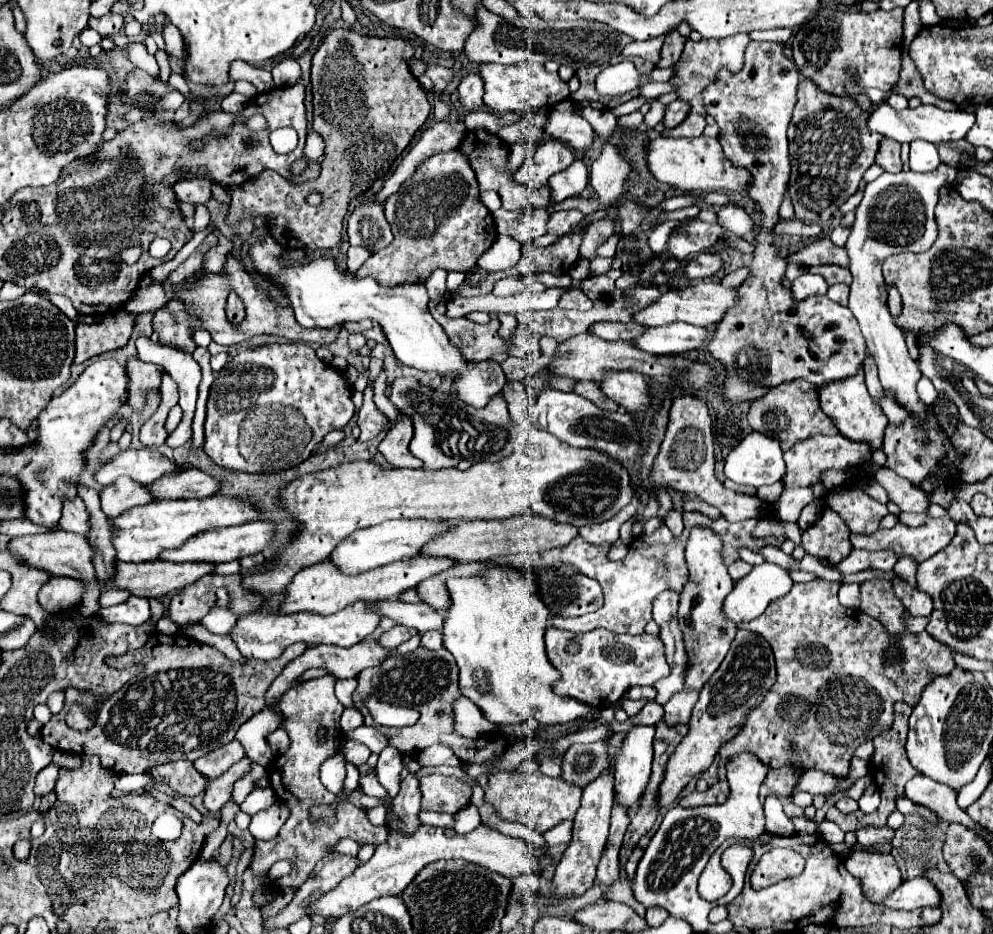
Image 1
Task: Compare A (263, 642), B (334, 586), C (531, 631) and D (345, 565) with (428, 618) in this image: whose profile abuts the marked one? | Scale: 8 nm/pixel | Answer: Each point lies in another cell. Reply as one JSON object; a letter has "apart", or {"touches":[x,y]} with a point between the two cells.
{"A":{"touches":[374,612]},"B":{"touches":[385,599]},"C":{"touches":[442,622]},"D":"apart"}

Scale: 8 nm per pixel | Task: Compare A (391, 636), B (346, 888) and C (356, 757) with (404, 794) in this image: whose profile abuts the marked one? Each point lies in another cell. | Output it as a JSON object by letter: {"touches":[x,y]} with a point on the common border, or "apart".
{"A":"apart","B":{"touches":[403,831]},"C":"apart"}

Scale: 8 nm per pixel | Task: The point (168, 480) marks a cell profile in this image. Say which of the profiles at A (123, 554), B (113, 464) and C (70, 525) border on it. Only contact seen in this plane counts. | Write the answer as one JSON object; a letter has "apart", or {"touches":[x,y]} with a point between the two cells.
{"A":{"touches":[184,498]},"B":{"touches":[162,475]},"C":"apart"}

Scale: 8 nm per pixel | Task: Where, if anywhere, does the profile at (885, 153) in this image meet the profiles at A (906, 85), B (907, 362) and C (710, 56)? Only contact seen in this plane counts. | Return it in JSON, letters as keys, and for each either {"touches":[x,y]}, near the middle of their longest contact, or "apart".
{"A":"apart","B":{"touches":[893,172]},"C":"apart"}

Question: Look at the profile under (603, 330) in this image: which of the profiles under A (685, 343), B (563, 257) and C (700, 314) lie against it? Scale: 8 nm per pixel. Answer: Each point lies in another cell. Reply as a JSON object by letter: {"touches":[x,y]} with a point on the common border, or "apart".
{"A":{"touches":[637,334]},"B":"apart","C":{"touches":[638,324]}}

